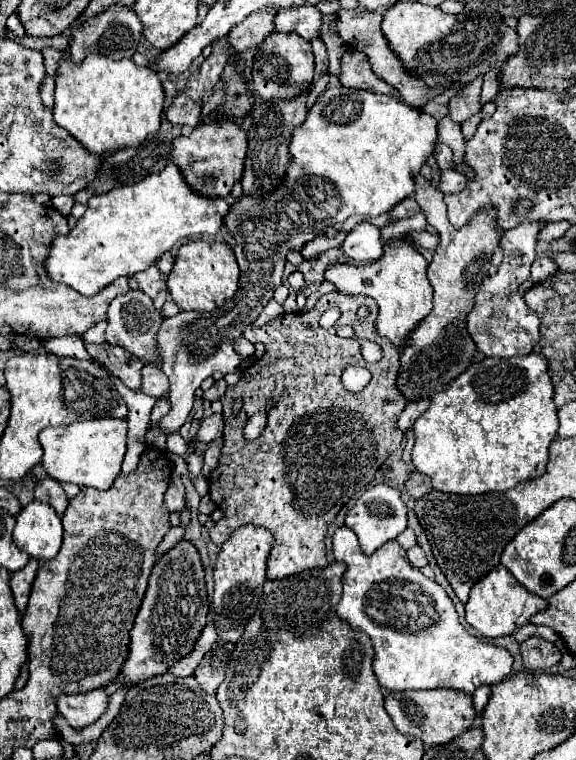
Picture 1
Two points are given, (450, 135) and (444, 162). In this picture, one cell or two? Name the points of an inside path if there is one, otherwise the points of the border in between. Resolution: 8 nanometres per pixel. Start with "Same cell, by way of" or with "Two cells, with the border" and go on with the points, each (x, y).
Two cells, with the border (439, 141), (443, 142), (444, 144), (447, 144), (453, 150), (453, 161)

